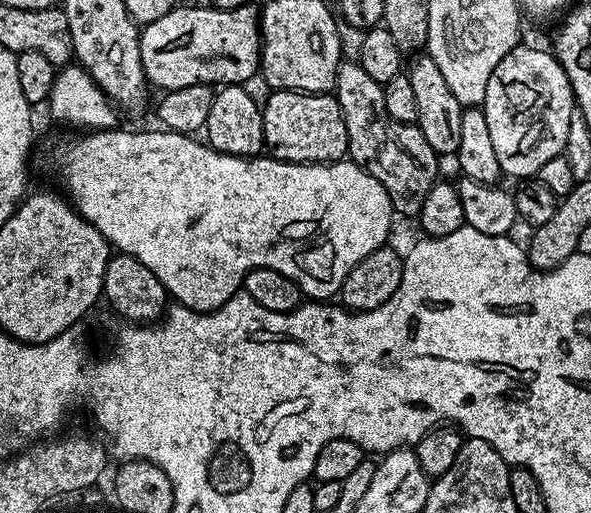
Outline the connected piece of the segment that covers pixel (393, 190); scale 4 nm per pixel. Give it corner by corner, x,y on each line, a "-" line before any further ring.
341,60
336,72
334,96
346,123
347,156
382,183
393,210
399,216
401,213
404,217
419,218
422,203
430,187
438,180
436,172
441,161
434,147
426,143
426,135
422,135
419,125
398,123
398,119
390,119
390,115
386,115
384,87
370,79
355,60

